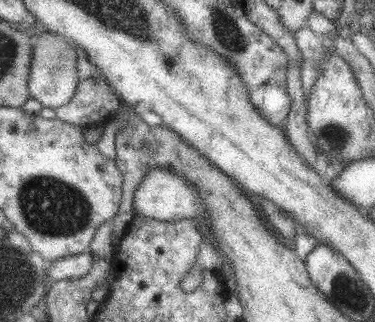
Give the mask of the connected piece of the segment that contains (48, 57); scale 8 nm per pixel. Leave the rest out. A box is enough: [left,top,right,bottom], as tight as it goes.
[29,31,79,109]

